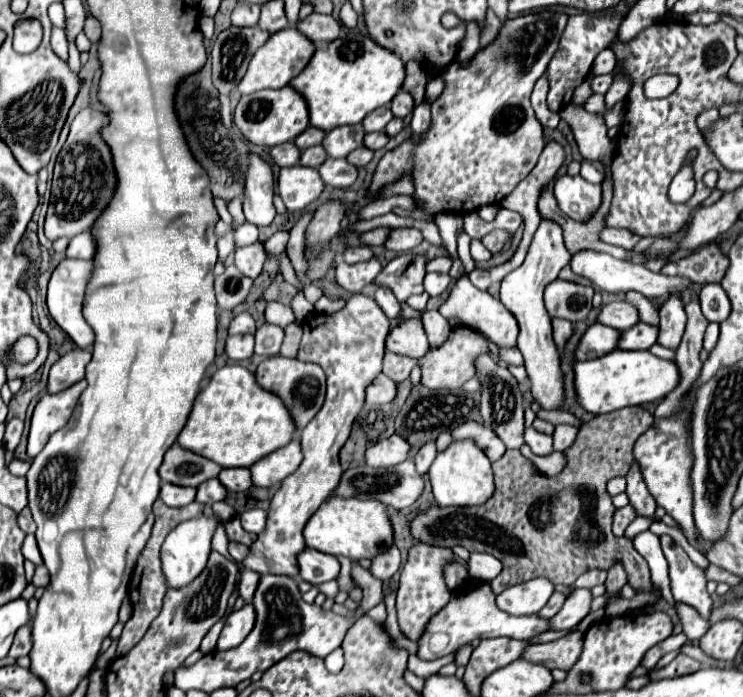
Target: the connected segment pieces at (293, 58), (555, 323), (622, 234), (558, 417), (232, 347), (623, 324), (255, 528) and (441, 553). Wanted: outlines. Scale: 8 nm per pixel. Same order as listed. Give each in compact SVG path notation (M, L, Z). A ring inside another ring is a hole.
M284 29L284 31L272 33L270 39L254 53L246 75L238 83L238 91L242 95L250 95L260 89L280 89L288 85L290 79L294 79L308 65L310 57L314 55L314 49L316 47L310 43L310 39L298 33L298 29Z
M552 319L552 329L554 329L554 341L562 349L564 341L572 335L572 323L566 319Z
M606 227L600 231L600 239L604 243L616 245L616 247L624 247L624 249L632 249L640 239L636 239L636 235L632 235L630 231L620 231L620 229L612 229Z
M541 409L536 414L536 416L538 418L542 418L544 420L549 421L554 426L558 424L570 424L570 425L576 425L576 427L580 429L583 423L580 419L576 418L573 414L564 410L546 411Z
M234 335L226 339L226 355L234 361L244 361L254 355L254 337L252 335Z
M614 301L614 303L602 305L602 309L596 315L596 323L602 323L616 331L626 331L628 327L638 323L638 311L624 301Z
M250 509L250 511L244 511L240 515L240 519L242 519L242 527L248 533L260 533L264 529L264 523L266 523L266 511Z
M416 543L416 547L410 549L398 587L398 624L400 630L411 640L417 641L426 628L424 625L430 621L430 615L436 615L444 605L448 605L452 593L444 581L444 567L452 561L456 561L452 549L430 547L424 543ZM420 623L424 623L423 627L416 630Z

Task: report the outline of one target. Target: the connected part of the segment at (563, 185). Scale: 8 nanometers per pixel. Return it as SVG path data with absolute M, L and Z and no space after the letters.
M562 175L554 181L554 197L568 217L586 223L602 203L602 187L584 181L580 175Z

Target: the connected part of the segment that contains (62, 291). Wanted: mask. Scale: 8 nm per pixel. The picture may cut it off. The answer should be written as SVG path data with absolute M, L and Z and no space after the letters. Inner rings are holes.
M64 259L54 269L50 283L48 283L48 311L52 319L70 335L70 339L78 347L90 347L94 343L92 329L84 323L82 317L82 301L84 301L84 287L88 283L88 275L92 271L92 261L86 259Z

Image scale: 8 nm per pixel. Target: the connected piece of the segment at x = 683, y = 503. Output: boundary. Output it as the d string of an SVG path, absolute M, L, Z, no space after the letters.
M684 415L678 421L674 419L656 419L654 427L648 429L634 445L634 459L642 471L644 483L650 495L656 499L660 507L678 523L678 529L688 539L688 543L706 555L706 549L698 541L698 533L692 517L692 487L688 483L688 471L692 469L692 451L690 451L690 435L684 431Z

